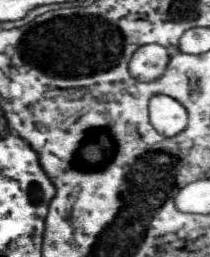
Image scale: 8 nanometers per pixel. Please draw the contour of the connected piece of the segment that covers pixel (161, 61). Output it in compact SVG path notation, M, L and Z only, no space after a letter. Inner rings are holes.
M142 45L130 59L130 73L142 81L154 81L162 71L166 71L166 63L170 61L170 53L160 45Z

